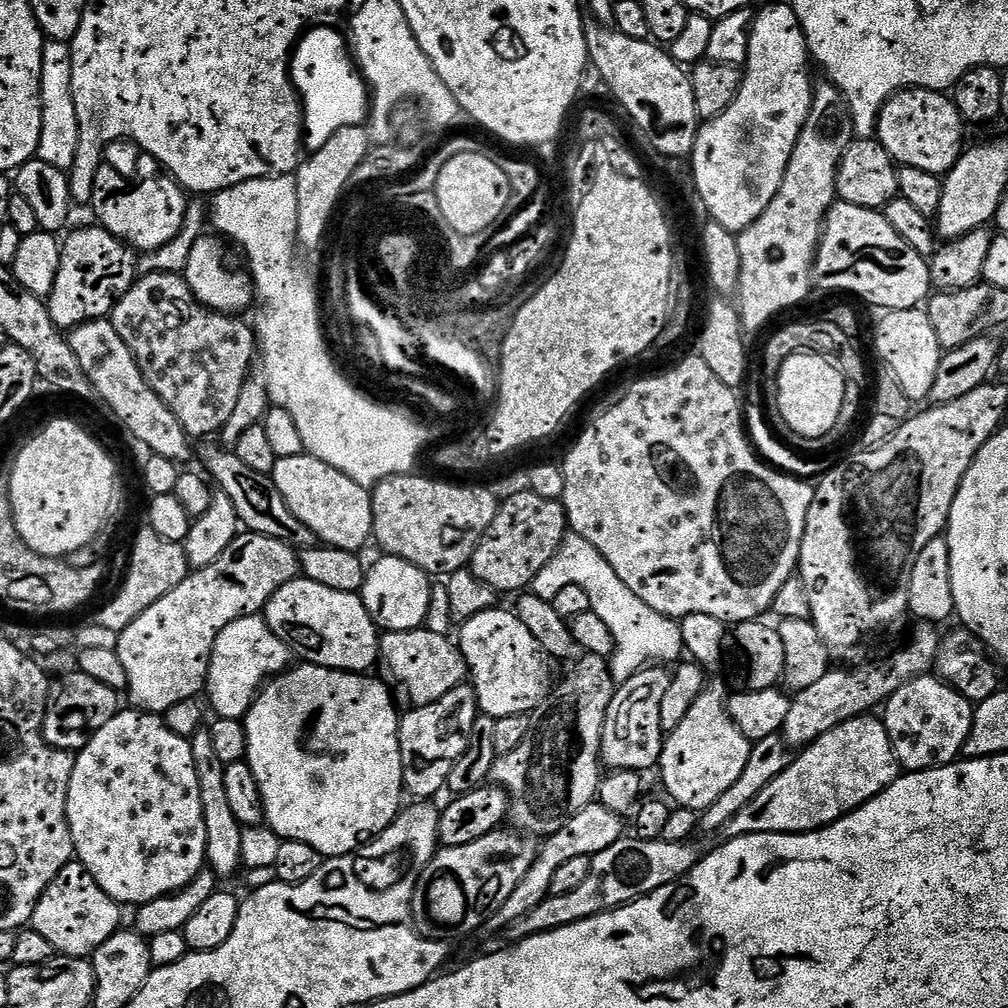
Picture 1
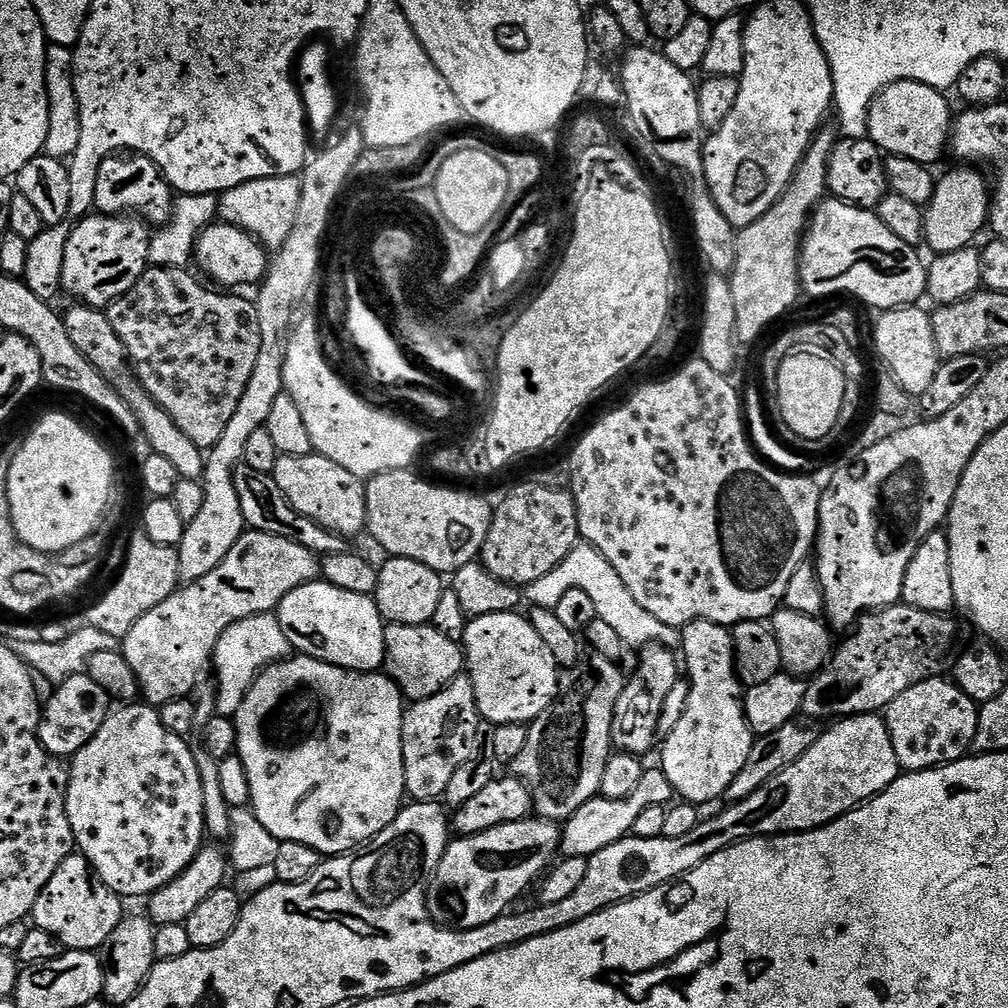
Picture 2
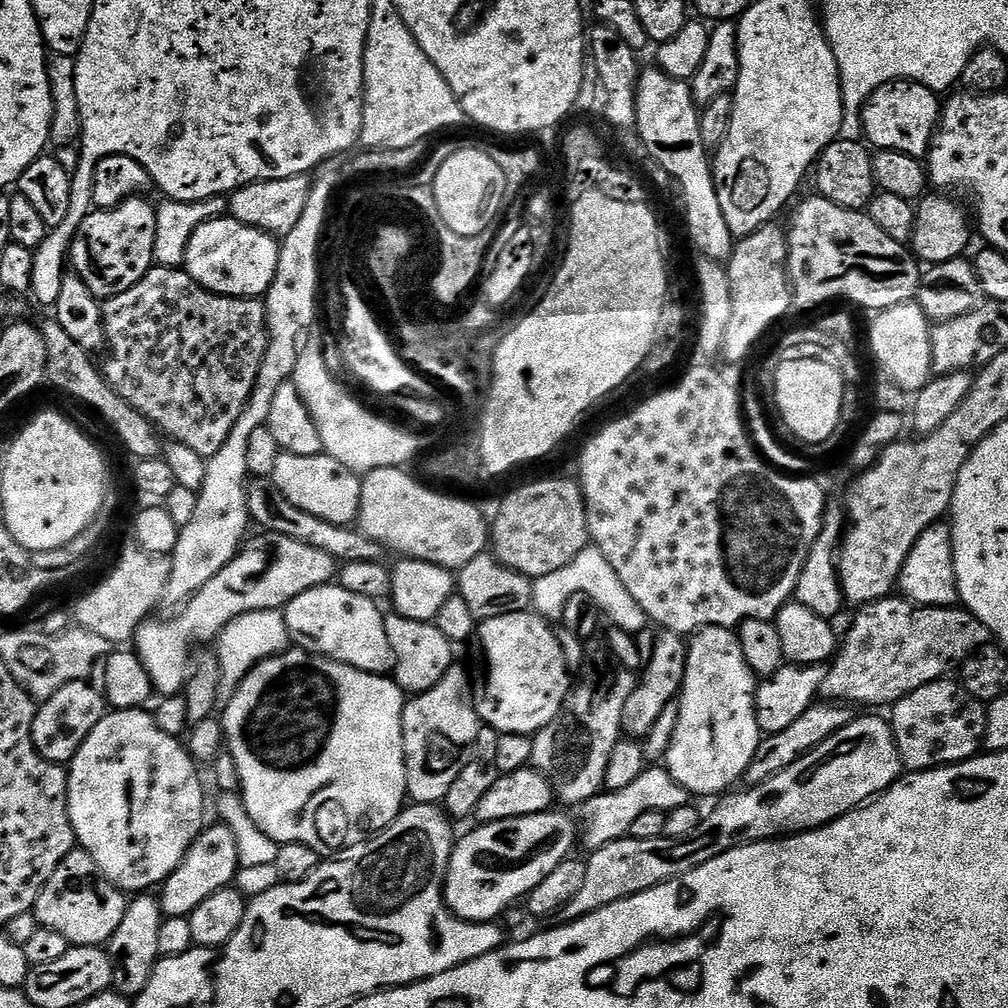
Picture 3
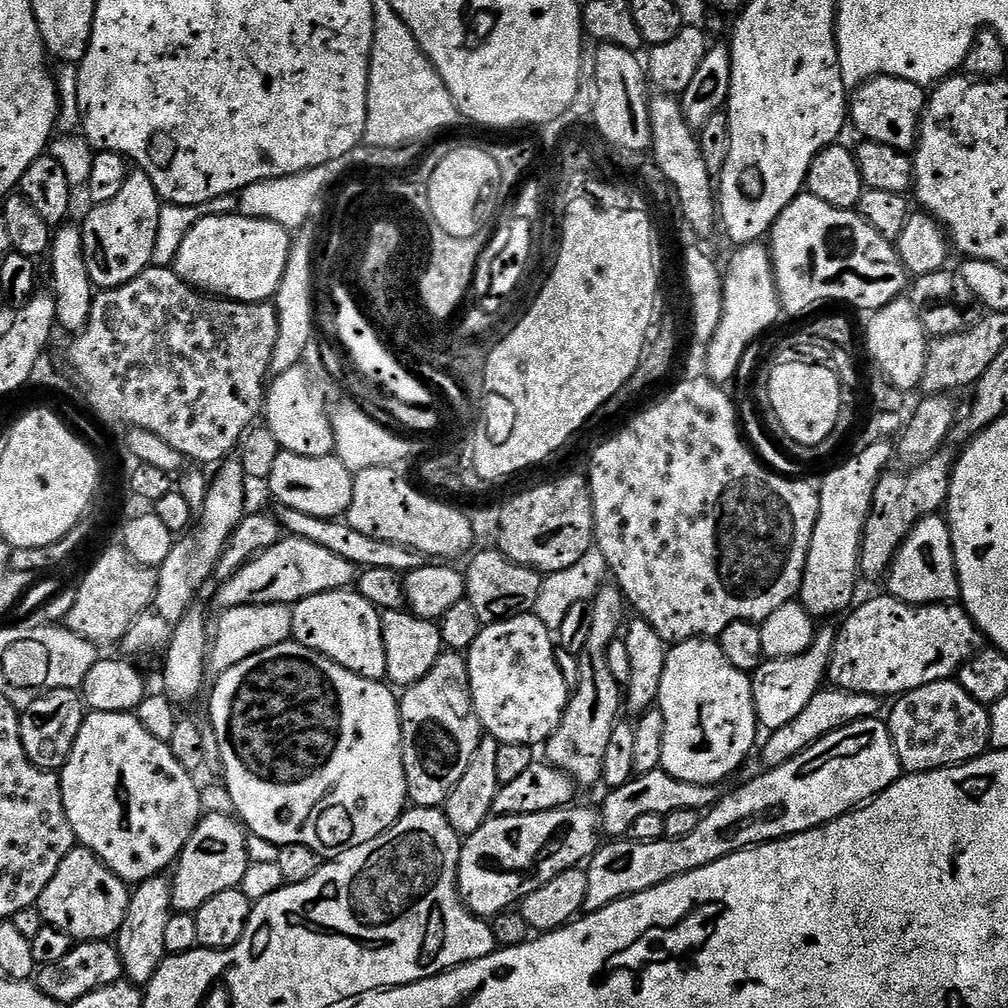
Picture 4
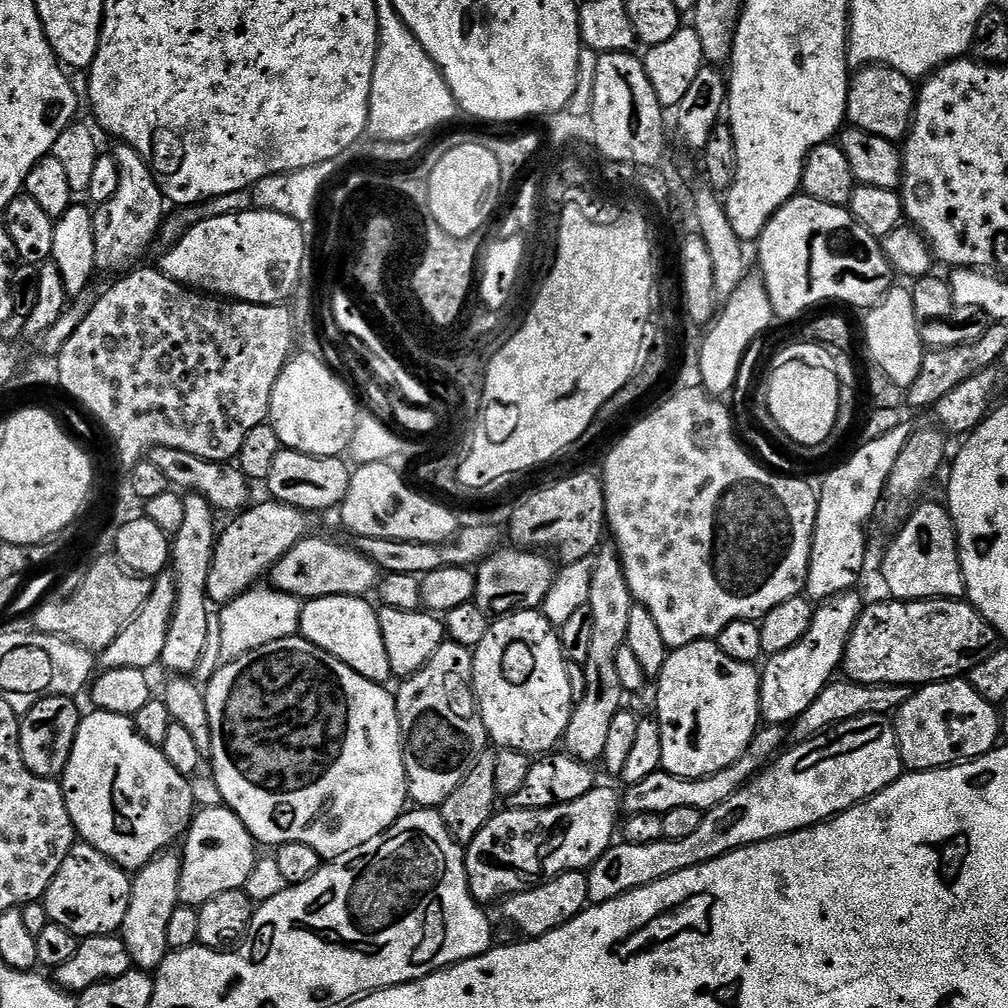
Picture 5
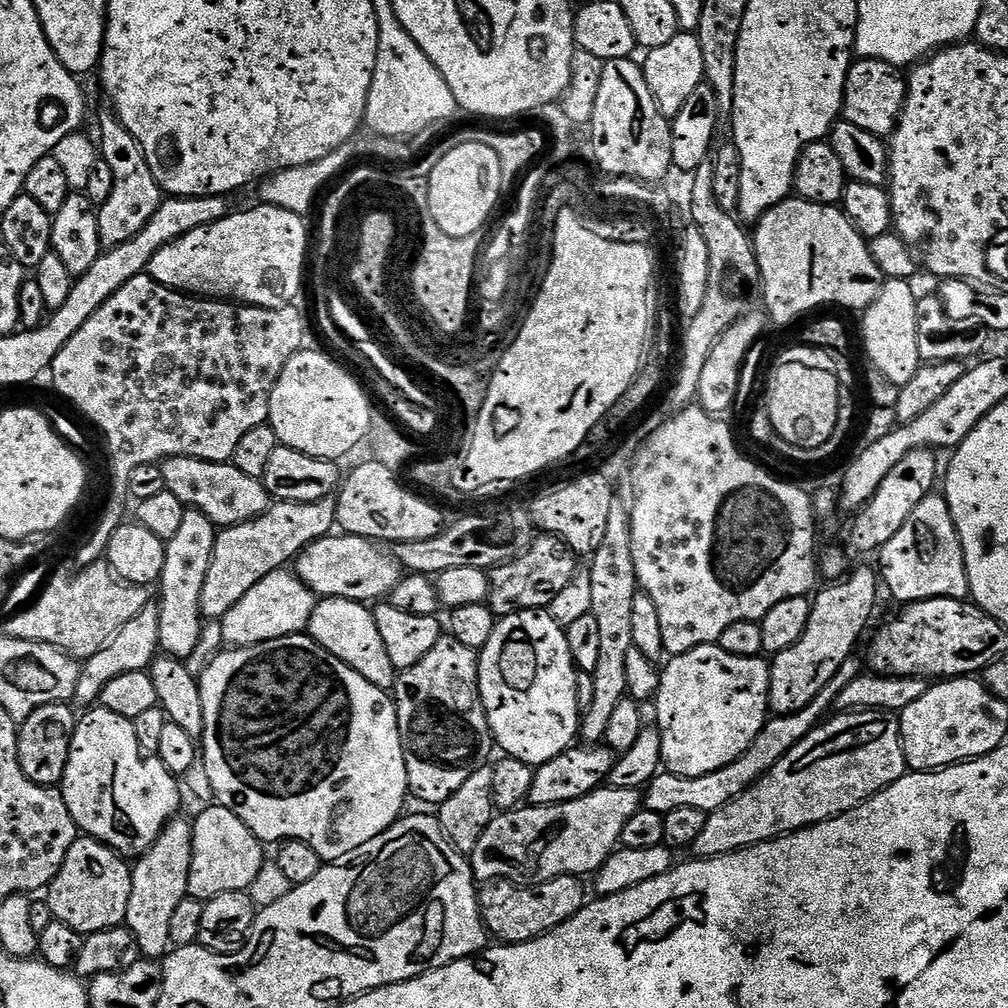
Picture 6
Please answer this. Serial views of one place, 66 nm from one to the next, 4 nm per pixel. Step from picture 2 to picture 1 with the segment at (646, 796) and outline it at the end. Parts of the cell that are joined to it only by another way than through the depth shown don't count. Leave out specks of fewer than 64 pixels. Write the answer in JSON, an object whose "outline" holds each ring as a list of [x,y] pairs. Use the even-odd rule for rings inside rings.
{"outline":[[[599,802],[587,804],[582,810],[578,810],[578,814],[574,814],[574,818],[570,818],[570,822],[562,826],[562,830],[543,841],[534,866],[530,866],[526,878],[522,878],[522,882],[514,886],[514,894],[510,894],[510,898],[506,898],[503,906],[489,918],[487,931],[507,929],[518,918],[530,914],[530,910],[534,910],[534,906],[538,906],[538,902],[542,902],[550,894],[550,882],[554,882],[554,874],[562,867],[562,862],[570,862],[570,858],[579,856],[597,856],[599,852],[606,850],[606,846],[614,846],[614,842],[625,835],[624,823],[625,817],[614,814],[614,810],[606,810],[606,806]]]}

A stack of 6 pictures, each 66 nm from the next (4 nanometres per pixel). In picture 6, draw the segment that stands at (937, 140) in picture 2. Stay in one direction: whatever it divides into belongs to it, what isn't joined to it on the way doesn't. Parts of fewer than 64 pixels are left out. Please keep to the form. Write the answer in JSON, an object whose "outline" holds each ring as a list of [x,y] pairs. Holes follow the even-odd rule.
{"outline":[[[860,58],[850,65],[846,74],[842,116],[854,126],[858,126],[858,130],[866,130],[875,136],[888,138],[900,121],[907,97],[908,82],[901,69],[890,62]]]}

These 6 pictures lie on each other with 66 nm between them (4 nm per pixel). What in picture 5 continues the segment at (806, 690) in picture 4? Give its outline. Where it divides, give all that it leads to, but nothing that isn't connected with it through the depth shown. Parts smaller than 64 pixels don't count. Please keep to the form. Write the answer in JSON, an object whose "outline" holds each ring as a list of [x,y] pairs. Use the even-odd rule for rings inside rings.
{"outline":[[[856,590],[843,592],[823,601],[813,611],[812,625],[805,636],[790,646],[790,650],[782,650],[763,661],[760,674],[760,715],[768,724],[791,725],[809,708],[814,698],[822,694],[825,686],[832,683],[844,663],[846,642],[866,607],[858,593]]]}

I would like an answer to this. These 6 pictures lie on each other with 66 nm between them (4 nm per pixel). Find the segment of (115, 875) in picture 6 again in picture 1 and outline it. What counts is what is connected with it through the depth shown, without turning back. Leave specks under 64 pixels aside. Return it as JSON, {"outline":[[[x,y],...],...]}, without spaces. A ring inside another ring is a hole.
{"outline":[[[73,862],[60,871],[50,886],[46,886],[36,904],[30,926],[50,942],[53,953],[88,958],[98,946],[102,946],[102,942],[121,931],[120,912],[121,905],[112,900],[98,882],[94,882],[94,874],[90,874],[84,864]]]}

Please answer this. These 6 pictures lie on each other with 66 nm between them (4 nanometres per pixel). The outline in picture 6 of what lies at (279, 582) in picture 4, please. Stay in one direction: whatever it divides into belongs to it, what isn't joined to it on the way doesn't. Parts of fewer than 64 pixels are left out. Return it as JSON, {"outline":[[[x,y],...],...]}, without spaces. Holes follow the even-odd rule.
{"outline":[[[331,534],[307,545],[294,560],[296,576],[317,597],[346,598],[361,602],[380,602],[391,597],[402,575],[395,556],[384,552],[379,543],[361,536]]]}

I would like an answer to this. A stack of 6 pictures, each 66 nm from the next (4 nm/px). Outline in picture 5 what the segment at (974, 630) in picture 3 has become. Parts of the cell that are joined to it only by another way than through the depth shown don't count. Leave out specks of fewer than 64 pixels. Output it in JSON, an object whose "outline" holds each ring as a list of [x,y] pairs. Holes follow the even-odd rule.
{"outline":[[[884,598],[881,604],[869,603],[860,613],[858,622],[846,642],[842,672],[855,684],[902,684],[923,686],[943,680],[967,677],[978,662],[986,662],[998,647],[994,626],[982,618],[982,614],[967,599],[955,600],[894,600]]]}

